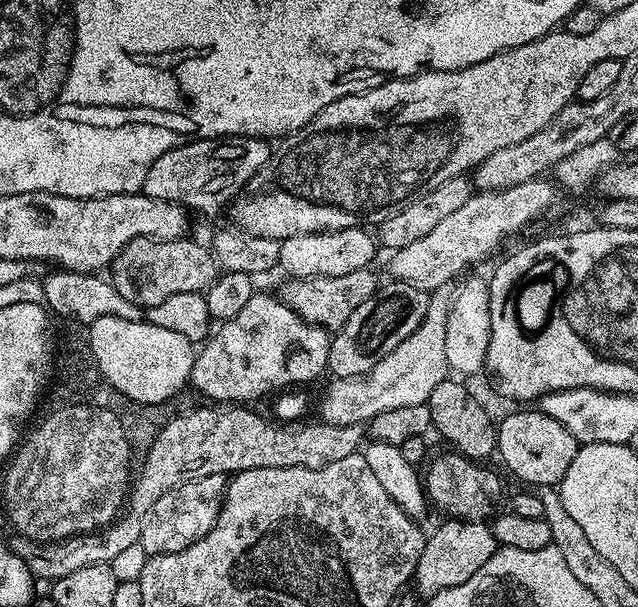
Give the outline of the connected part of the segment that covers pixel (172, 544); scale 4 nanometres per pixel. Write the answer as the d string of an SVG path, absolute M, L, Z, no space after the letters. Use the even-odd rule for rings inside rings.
M210 475L200 479L191 479L188 483L177 485L165 493L165 497L157 497L157 505L149 509L145 521L141 525L140 545L145 553L152 555L168 555L184 551L198 539L203 539L219 516L223 507L223 496L227 494L228 476Z

